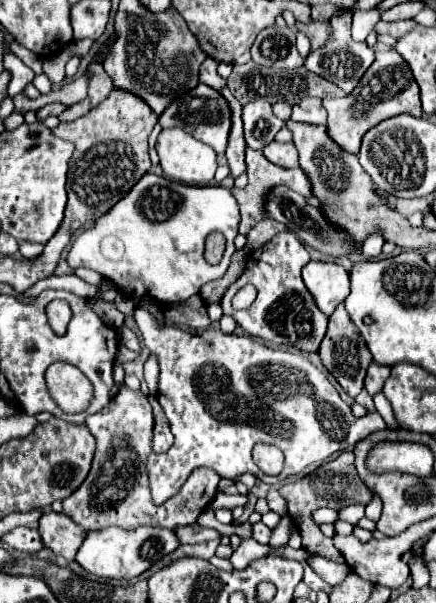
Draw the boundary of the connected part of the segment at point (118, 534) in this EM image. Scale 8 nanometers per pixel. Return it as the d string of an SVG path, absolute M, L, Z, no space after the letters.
M137 527L137 529L101 529L91 531L77 553L77 563L97 577L109 579L133 579L147 571L153 563L169 555L179 547L179 539L169 529Z

